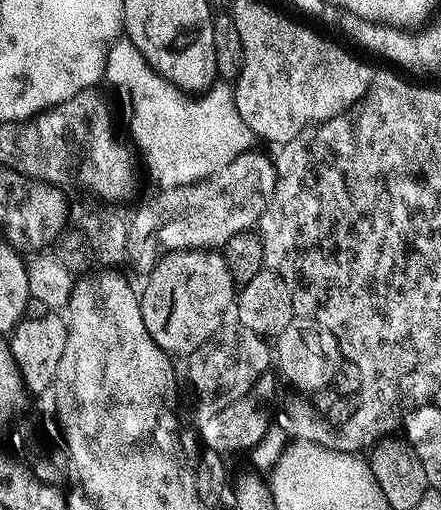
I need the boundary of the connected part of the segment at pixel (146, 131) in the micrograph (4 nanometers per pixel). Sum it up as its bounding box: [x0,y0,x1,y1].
[104,38,254,189]

